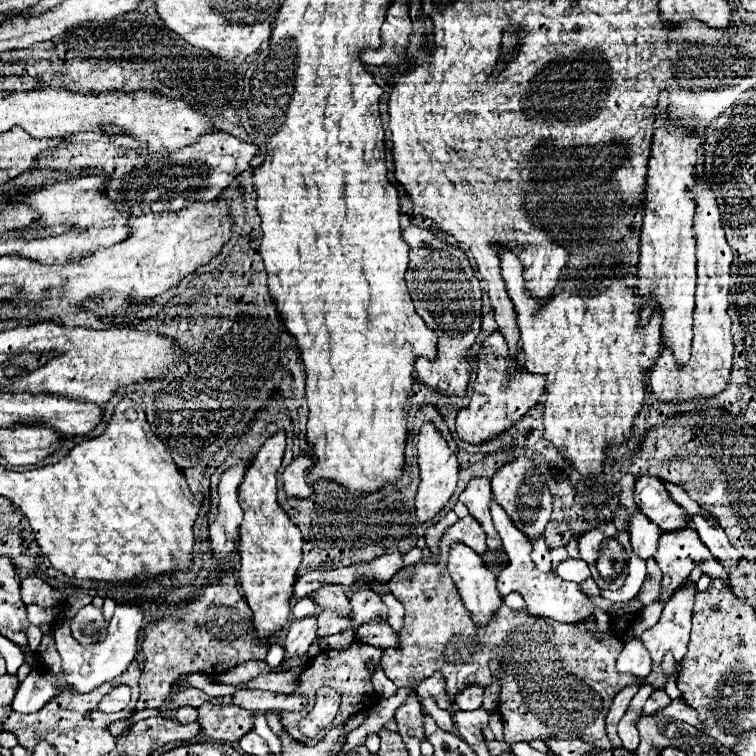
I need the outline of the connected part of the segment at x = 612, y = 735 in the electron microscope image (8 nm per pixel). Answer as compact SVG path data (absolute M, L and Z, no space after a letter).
M639 680L633 682L631 686L623 688L623 690L613 698L613 704L611 704L609 714L607 714L607 722L605 722L605 724L607 724L607 734L609 734L609 740L611 740L617 748L621 748L621 740L619 740L619 736L617 736L617 724L619 724L619 720L623 718L623 714L627 712L629 702L631 702L631 698L633 698L635 692L637 692L637 686L639 686Z

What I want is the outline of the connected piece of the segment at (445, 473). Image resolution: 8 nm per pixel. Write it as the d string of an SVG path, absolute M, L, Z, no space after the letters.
M423 424L419 430L419 468L421 468L421 484L415 498L415 514L419 522L433 520L447 504L447 500L453 496L457 488L457 472L459 464L455 454L449 450L447 442L439 434L439 430L433 424Z

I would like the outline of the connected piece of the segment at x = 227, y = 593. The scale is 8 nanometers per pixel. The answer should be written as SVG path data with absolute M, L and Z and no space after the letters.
M225 570L219 584L207 586L201 594L187 604L177 604L171 608L173 616L153 622L145 630L143 640L143 668L139 678L139 702L137 710L159 708L167 698L171 684L185 674L223 674L225 670L243 664L247 660L265 660L267 642L255 636L253 614L247 602L237 592L233 570Z

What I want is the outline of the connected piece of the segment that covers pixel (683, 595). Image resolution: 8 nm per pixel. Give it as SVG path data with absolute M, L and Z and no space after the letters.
M681 586L679 590L675 590L675 594L671 596L671 600L665 604L663 608L663 614L661 614L661 620L647 632L643 632L641 640L645 644L645 648L649 650L651 654L651 660L653 660L653 668L649 672L647 678L643 678L645 684L651 684L653 690L663 690L665 684L667 684L667 674L663 674L663 668L661 668L661 662L663 662L663 656L667 652L673 654L675 658L675 668L677 668L677 674L681 670L681 662L687 654L687 642L689 642L689 632L691 632L691 610L693 610L693 604L695 604L695 586Z

